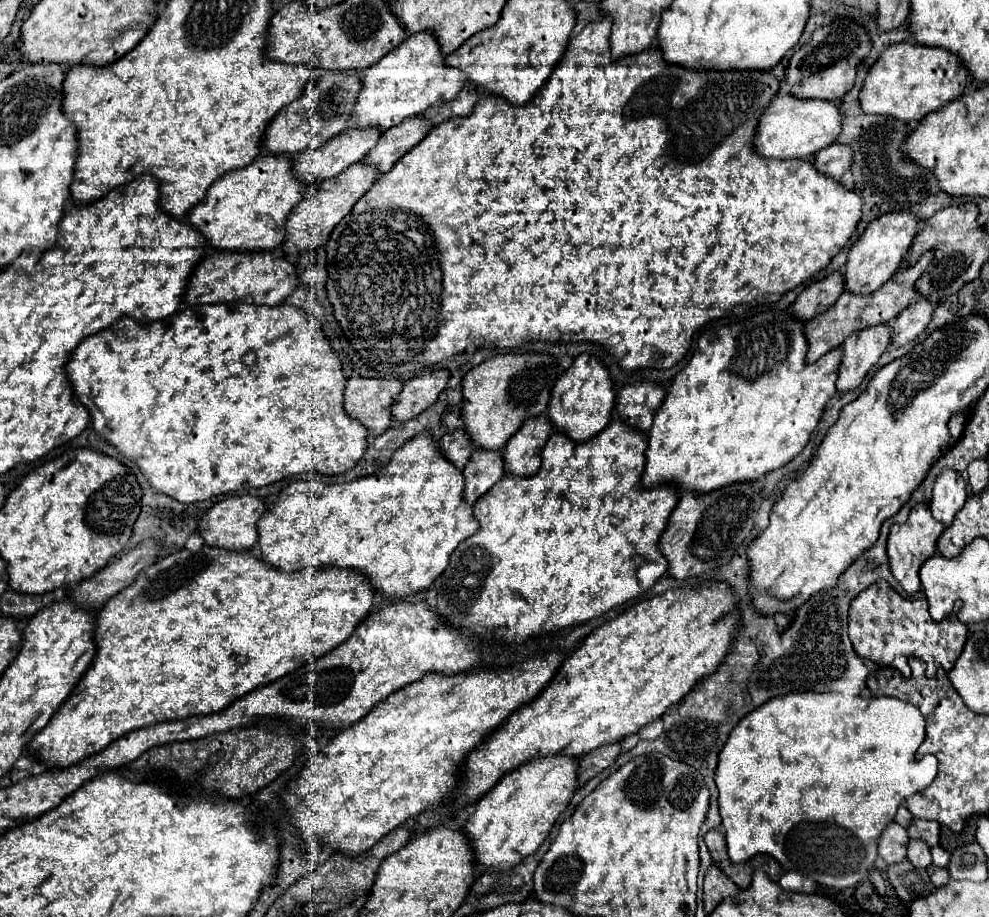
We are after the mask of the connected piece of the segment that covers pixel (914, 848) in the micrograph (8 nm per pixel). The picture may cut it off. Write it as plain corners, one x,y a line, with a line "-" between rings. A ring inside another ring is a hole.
911,839
907,845
907,859
915,867
929,867
931,865
931,849
917,839

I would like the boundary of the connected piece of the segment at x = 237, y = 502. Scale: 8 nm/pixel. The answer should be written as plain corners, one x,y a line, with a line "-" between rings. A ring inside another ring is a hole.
241,495
241,497
227,497
213,505
209,513
205,513
199,521
199,535
203,537
205,545
209,547
219,547
219,549
229,549
229,551
247,551
253,549
257,543
257,521
261,515
267,511
267,507
251,497
251,495

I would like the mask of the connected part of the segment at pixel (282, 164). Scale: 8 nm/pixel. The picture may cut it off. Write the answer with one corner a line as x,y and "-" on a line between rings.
263,153
247,167
219,177
207,189
205,199
189,209
187,221
215,249
275,251
285,239
285,217
289,217
289,209
293,209
301,197
301,181
293,177
291,157

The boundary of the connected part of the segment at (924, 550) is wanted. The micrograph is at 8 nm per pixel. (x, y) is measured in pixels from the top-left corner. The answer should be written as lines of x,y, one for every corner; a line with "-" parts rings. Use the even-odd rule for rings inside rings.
917,503
917,505
911,509
909,519
907,519
903,525
895,523
895,525
891,527
891,533
889,533
889,539
887,539
889,565
891,565
891,571
893,571
895,579
903,585
903,589
905,589
907,593
919,591
919,587
921,587
921,585
919,585
919,569
921,569
921,565
937,551
935,541
937,541
937,537
943,533
943,529
945,529
945,527
943,527
937,519
933,519
931,509
929,509
929,505
925,505
925,503

